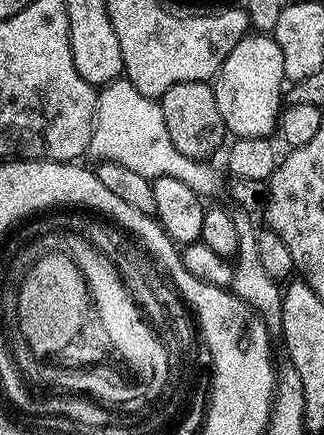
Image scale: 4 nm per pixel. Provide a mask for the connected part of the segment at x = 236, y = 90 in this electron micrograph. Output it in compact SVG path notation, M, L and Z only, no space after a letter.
M257 31L240 39L236 47L232 47L232 55L224 59L217 77L212 84L216 95L216 107L220 107L220 119L224 119L227 130L235 138L271 136L270 132L277 130L280 125L280 114L284 108L284 57L280 47L275 43L273 36Z

